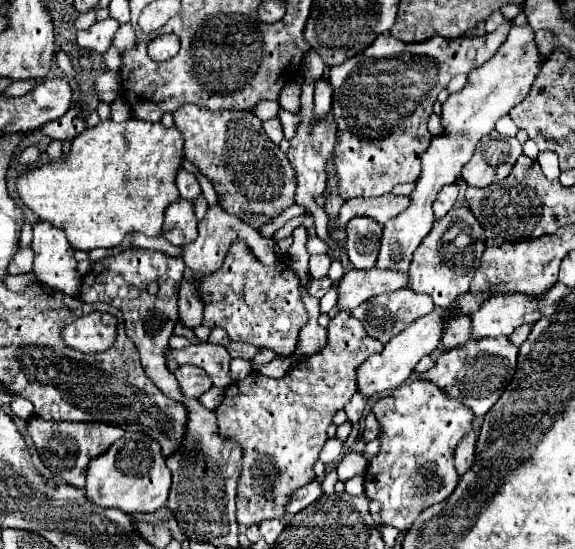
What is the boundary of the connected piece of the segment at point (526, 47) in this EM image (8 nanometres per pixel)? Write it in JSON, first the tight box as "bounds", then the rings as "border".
{"bounds":[376,26,540,272],"border":[[[530,26],[512,28],[502,48],[498,48],[496,56],[490,62],[482,64],[480,68],[474,68],[474,72],[470,72],[468,82],[464,86],[466,92],[460,90],[448,96],[448,100],[442,104],[440,114],[444,134],[434,136],[428,150],[422,154],[422,170],[410,194],[410,206],[402,214],[390,218],[384,224],[376,268],[408,272],[414,250],[420,246],[422,238],[432,230],[434,224],[432,202],[436,194],[440,192],[442,186],[454,184],[460,178],[462,166],[470,160],[470,156],[474,156],[474,148],[478,146],[482,136],[490,134],[498,118],[506,116],[510,108],[514,108],[522,98],[526,98],[538,72],[540,72],[540,54],[534,44],[534,30]]]}

